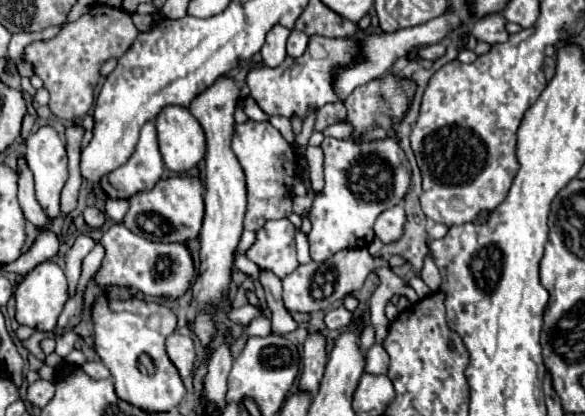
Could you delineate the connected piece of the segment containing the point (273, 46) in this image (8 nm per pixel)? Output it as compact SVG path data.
M275 25L271 27L271 31L267 33L265 45L261 47L261 55L263 55L263 63L269 67L277 67L283 63L283 59L287 57L285 53L285 43L289 37L289 29L283 25Z

